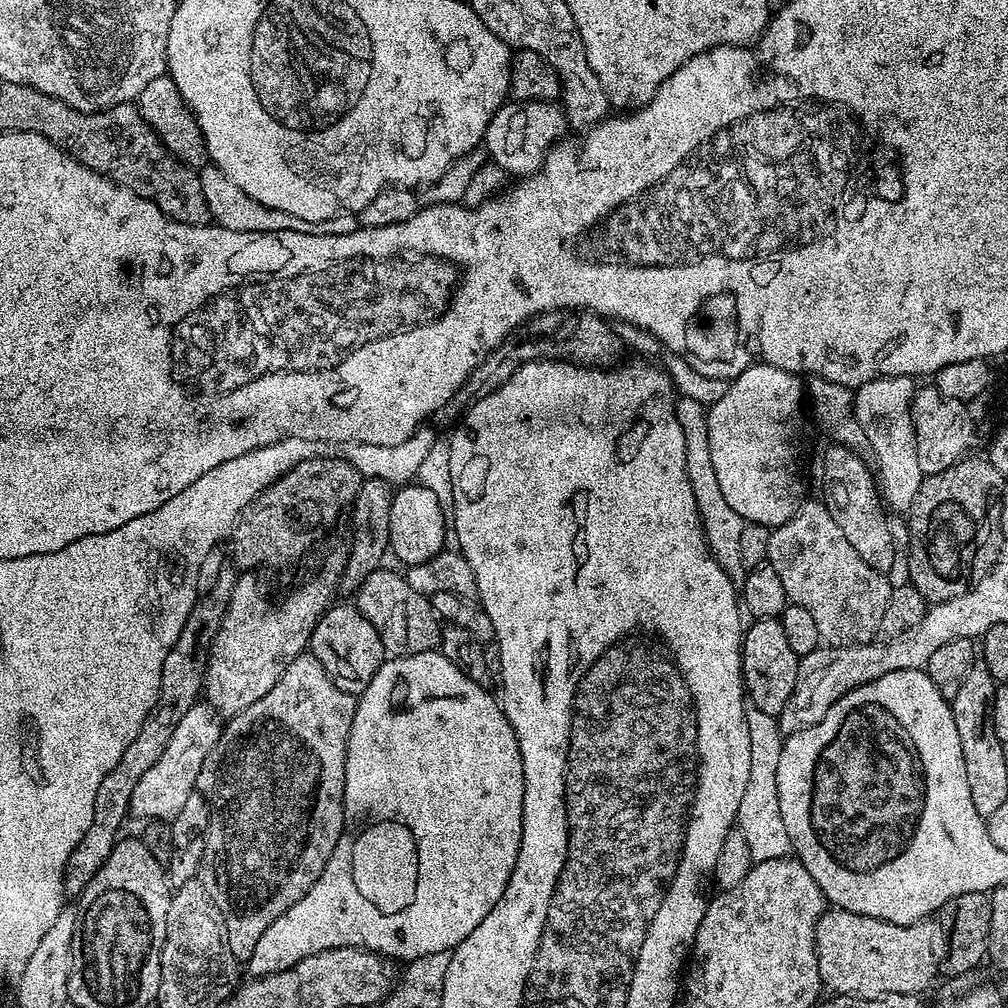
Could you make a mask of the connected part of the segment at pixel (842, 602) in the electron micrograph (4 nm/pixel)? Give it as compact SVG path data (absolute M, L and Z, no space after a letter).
M810 500L801 503L800 509L785 524L779 524L777 528L772 529L768 563L771 564L774 570L778 570L778 578L782 578L782 587L786 590L789 601L798 606L803 606L813 616L814 623L818 625L818 634L825 645L833 648L845 648L846 646L854 646L855 644L873 643L877 639L876 631L879 630L879 622L882 620L882 614L885 613L887 602L890 601L891 592L894 587L893 581L888 581L889 577L885 573L874 570L866 562L862 562L862 558L858 558L858 553L854 550L854 546L850 546L850 542L846 542L846 534L842 534L842 529L838 527L838 522L834 522L827 503L820 501L819 504L816 500Z

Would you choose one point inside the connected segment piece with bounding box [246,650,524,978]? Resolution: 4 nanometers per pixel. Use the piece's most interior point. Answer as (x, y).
(434, 788)

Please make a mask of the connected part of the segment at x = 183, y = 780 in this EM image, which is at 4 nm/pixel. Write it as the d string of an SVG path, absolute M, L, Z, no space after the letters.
M198 702L186 714L182 714L182 722L174 726L174 734L170 734L170 742L166 742L166 750L162 750L162 758L142 774L138 786L134 786L131 815L141 816L144 822L170 822L186 806L186 798L197 791L196 779L202 770L202 762L206 762L206 754L214 750L222 731L222 720L207 703Z

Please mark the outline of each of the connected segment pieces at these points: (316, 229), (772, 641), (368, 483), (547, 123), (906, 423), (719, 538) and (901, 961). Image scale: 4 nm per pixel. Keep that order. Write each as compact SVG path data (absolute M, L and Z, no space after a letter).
M205 166L199 169L198 175L204 195L203 207L212 215L211 223L217 228L235 232L305 232L306 234L337 236L338 234L350 234L358 227L357 217L346 211L322 222L302 222L302 218L294 218L285 212L277 212L274 215L270 206L262 206L262 202L250 198L250 194L238 190L238 186L234 186L234 182L230 182L230 178L226 178L226 174L222 174L215 166Z
M753 619L751 623L749 628L747 625L743 629L740 646L740 673L744 675L744 690L747 699L758 706L758 710L779 717L782 706L786 706L786 701L794 690L794 682L798 679L800 657L788 645L779 619Z
M378 478L361 479L360 489L354 498L350 509L352 516L352 545L347 545L344 570L340 574L338 585L341 593L355 593L357 588L377 572L385 563L384 555L389 555L390 549L390 506L392 505L393 485Z
M542 100L506 102L494 114L482 141L490 160L512 178L527 178L544 163L545 156L566 129L566 117L555 103Z
M883 376L866 382L854 392L854 414L858 418L858 426L862 426L862 434L866 434L867 447L872 448L871 459L878 473L882 499L896 514L907 514L914 502L914 494L918 494L918 486L922 486L925 478L922 466L918 466L918 446L912 417L912 396L916 389L913 377Z
M680 396L676 402L678 426L686 438L686 474L690 478L690 490L698 502L700 521L704 526L704 537L712 557L720 563L722 570L732 579L732 583L743 585L746 569L742 566L741 538L746 521L727 504L722 490L718 486L718 473L714 471L714 461L710 458L710 438L708 437L708 408L694 398Z
M832 906L821 914L816 927L816 953L820 982L829 993L873 1000L886 994L923 993L923 988L936 976L936 936L931 923L895 924L866 914L854 914L850 910Z

